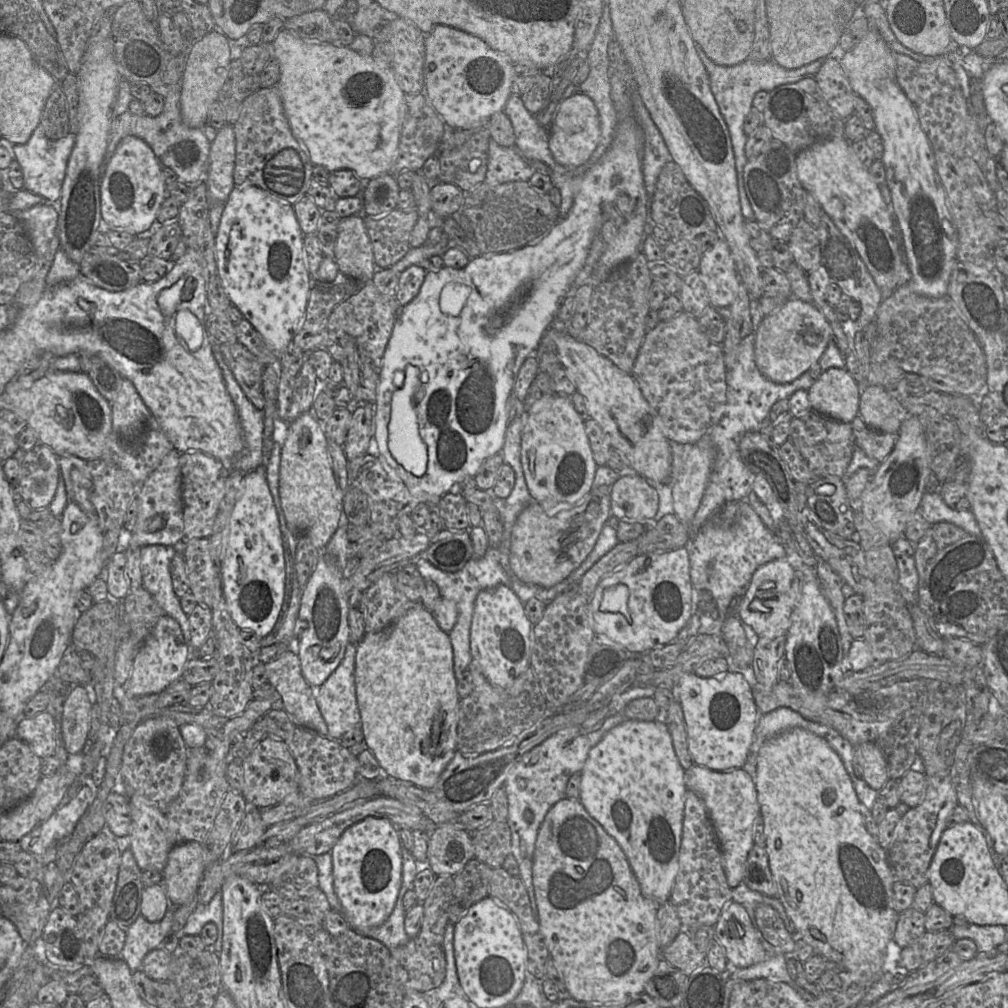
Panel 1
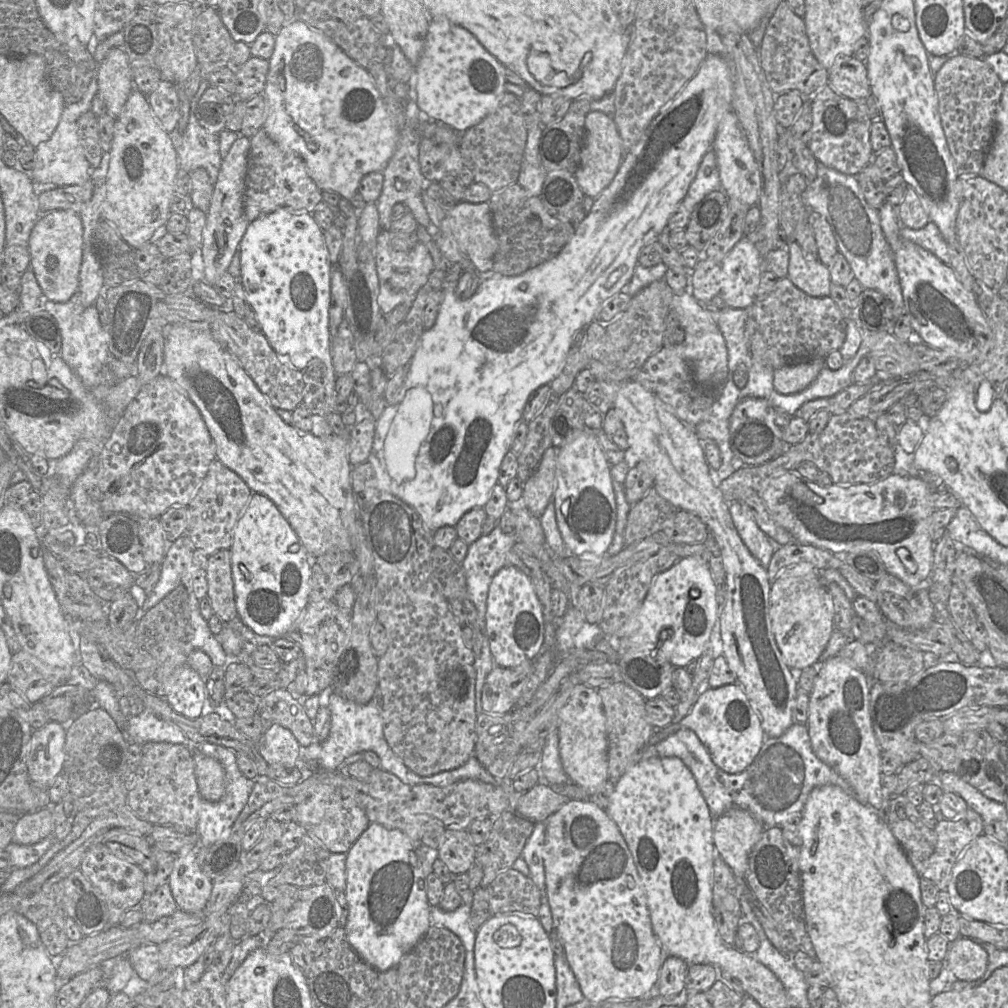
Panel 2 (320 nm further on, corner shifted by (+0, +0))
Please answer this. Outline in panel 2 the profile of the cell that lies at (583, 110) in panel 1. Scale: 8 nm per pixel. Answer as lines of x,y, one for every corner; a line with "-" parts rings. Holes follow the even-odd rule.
589,111
585,115
585,135
580,165
574,172
584,195
596,198
614,179
622,159
622,141
613,117
601,111

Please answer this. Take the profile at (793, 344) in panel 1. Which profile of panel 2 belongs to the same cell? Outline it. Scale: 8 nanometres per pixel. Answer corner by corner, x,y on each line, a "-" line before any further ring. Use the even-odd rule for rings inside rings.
815,358
777,369
773,373
774,389
781,395
800,393
812,384
824,367
824,359

